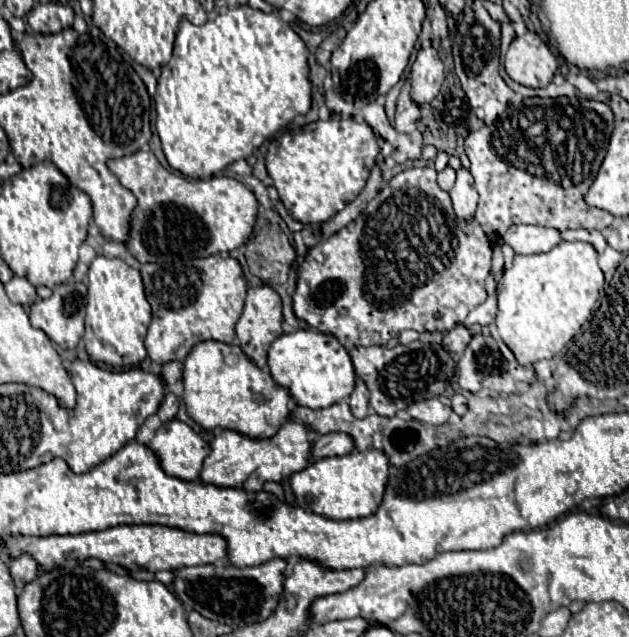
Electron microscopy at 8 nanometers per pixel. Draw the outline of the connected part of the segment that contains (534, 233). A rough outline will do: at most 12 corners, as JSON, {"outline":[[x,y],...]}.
{"outline":[[512,226],[502,242],[516,254],[550,252],[560,242],[556,228]]}

